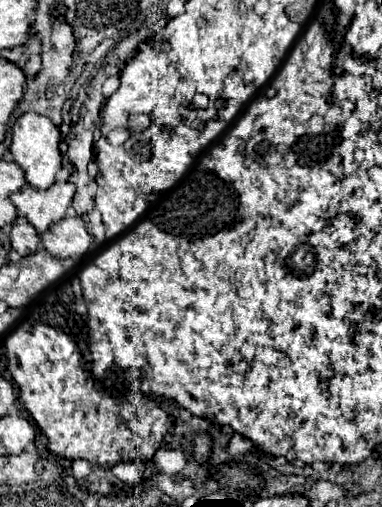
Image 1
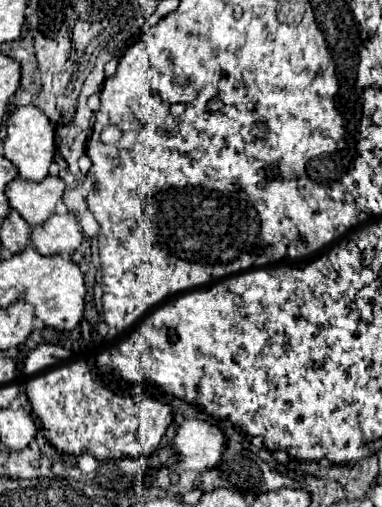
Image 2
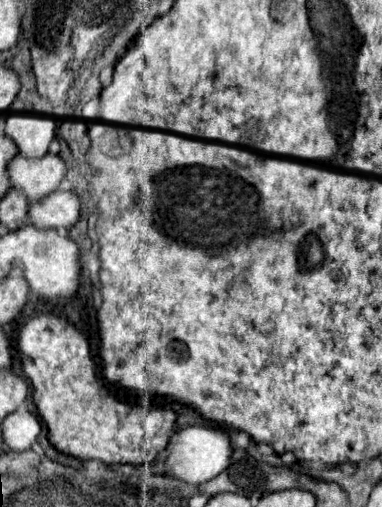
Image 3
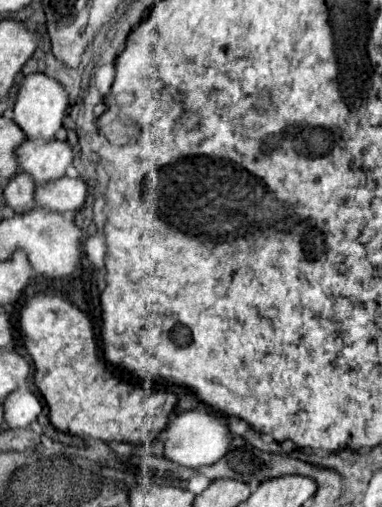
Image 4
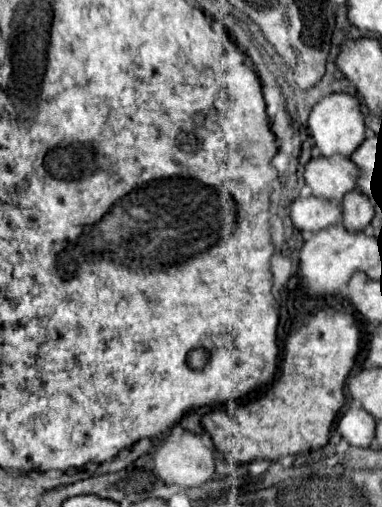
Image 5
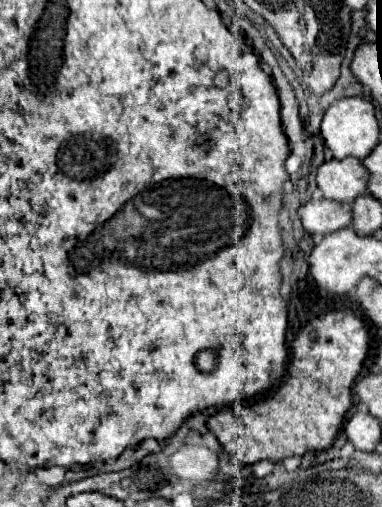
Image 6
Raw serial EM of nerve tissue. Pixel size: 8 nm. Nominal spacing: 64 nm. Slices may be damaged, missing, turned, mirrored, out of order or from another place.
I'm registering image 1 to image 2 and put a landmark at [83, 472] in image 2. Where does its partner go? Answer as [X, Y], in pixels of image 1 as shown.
[80, 474]

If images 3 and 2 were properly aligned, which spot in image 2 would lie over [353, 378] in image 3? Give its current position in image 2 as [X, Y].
[347, 373]

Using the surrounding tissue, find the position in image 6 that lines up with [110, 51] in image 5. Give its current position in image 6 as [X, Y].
[126, 49]

